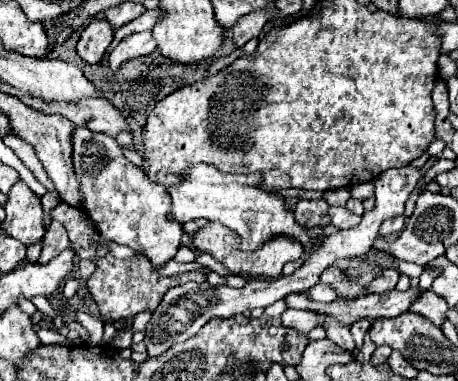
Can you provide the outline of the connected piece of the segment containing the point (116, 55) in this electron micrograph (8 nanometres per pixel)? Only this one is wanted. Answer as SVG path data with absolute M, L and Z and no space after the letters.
M136 32L126 36L112 52L110 52L110 68L118 70L118 66L126 60L144 56L144 54L152 54L156 48L156 40L152 38L152 32Z

